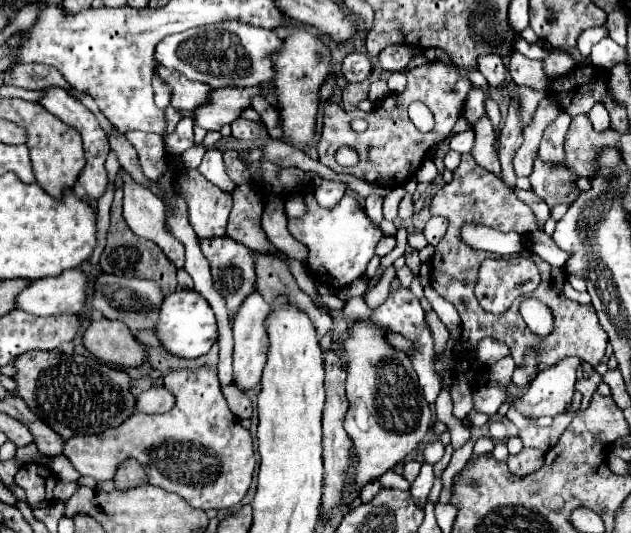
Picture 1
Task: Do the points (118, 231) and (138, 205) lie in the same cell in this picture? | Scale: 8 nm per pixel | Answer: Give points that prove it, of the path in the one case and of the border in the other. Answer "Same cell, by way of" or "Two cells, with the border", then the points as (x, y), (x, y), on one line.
Two cells, with the border (123, 188), (124, 217), (127, 226), (137, 236), (157, 244), (163, 250), (163, 254), (178, 269)

